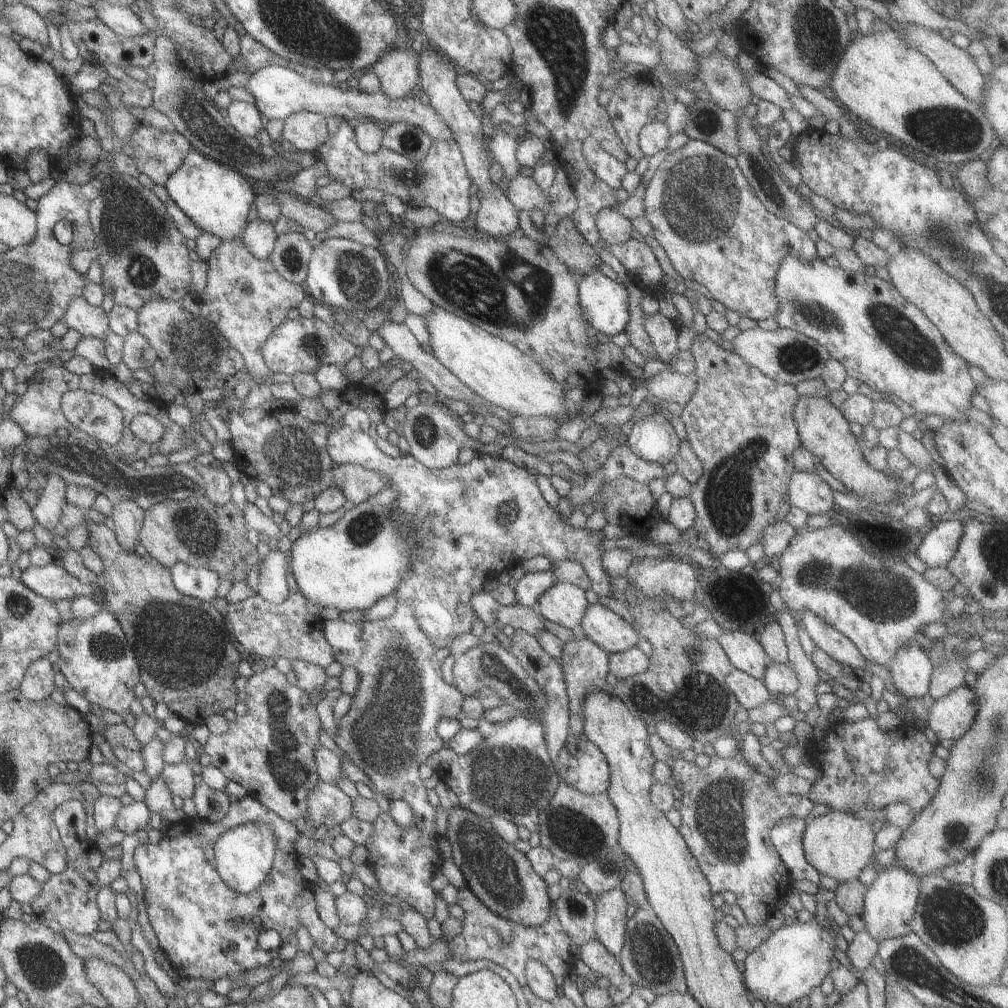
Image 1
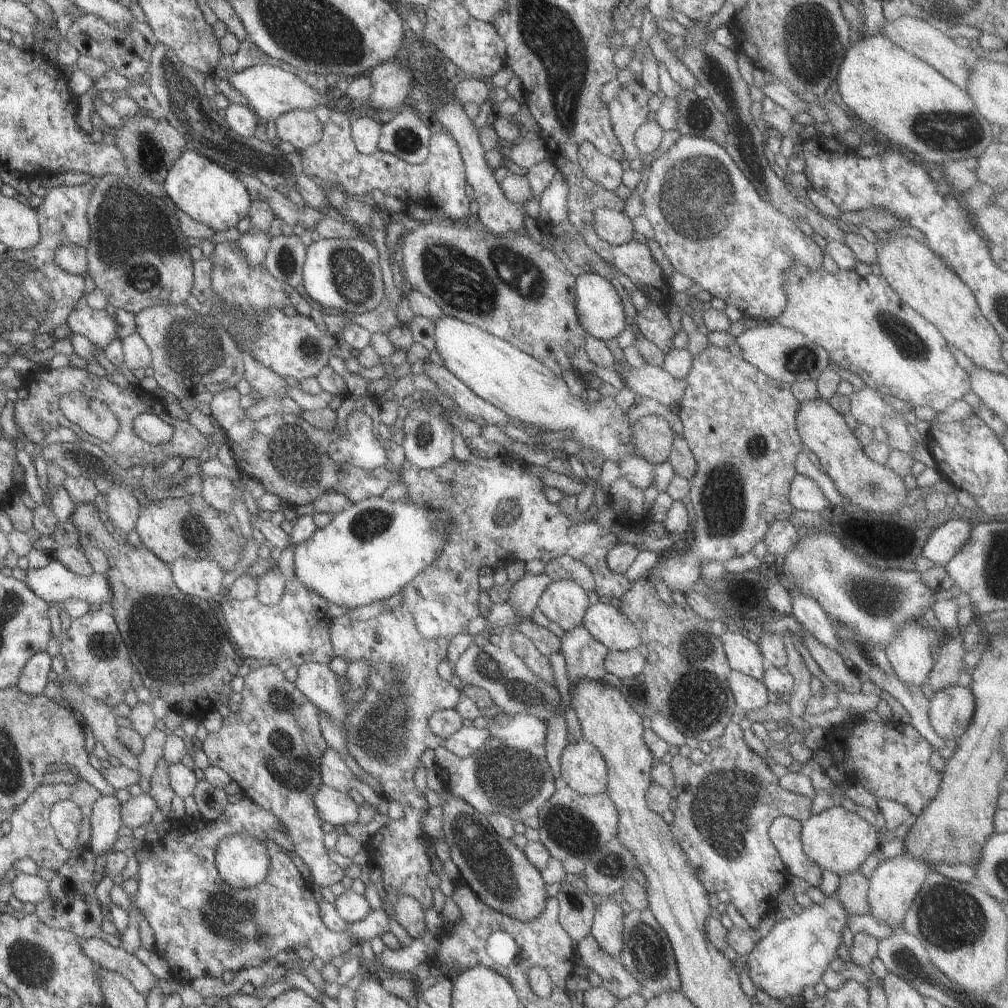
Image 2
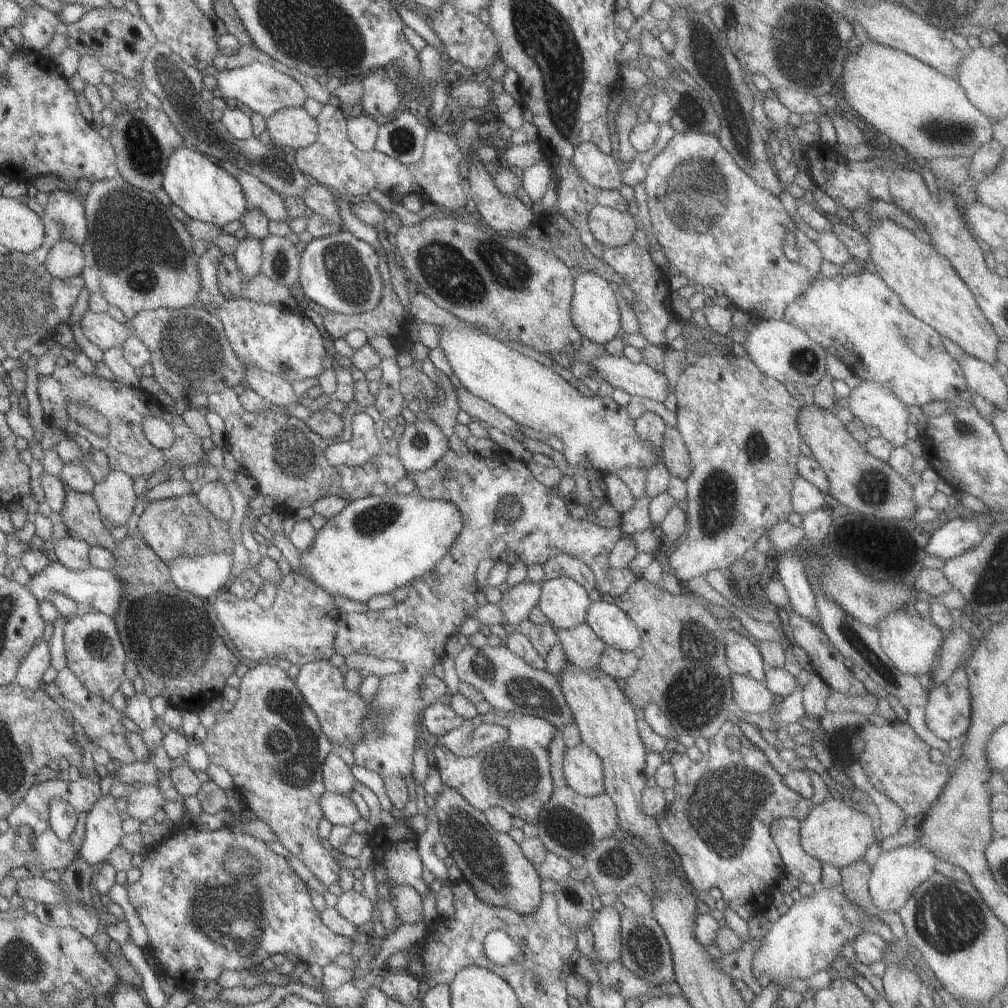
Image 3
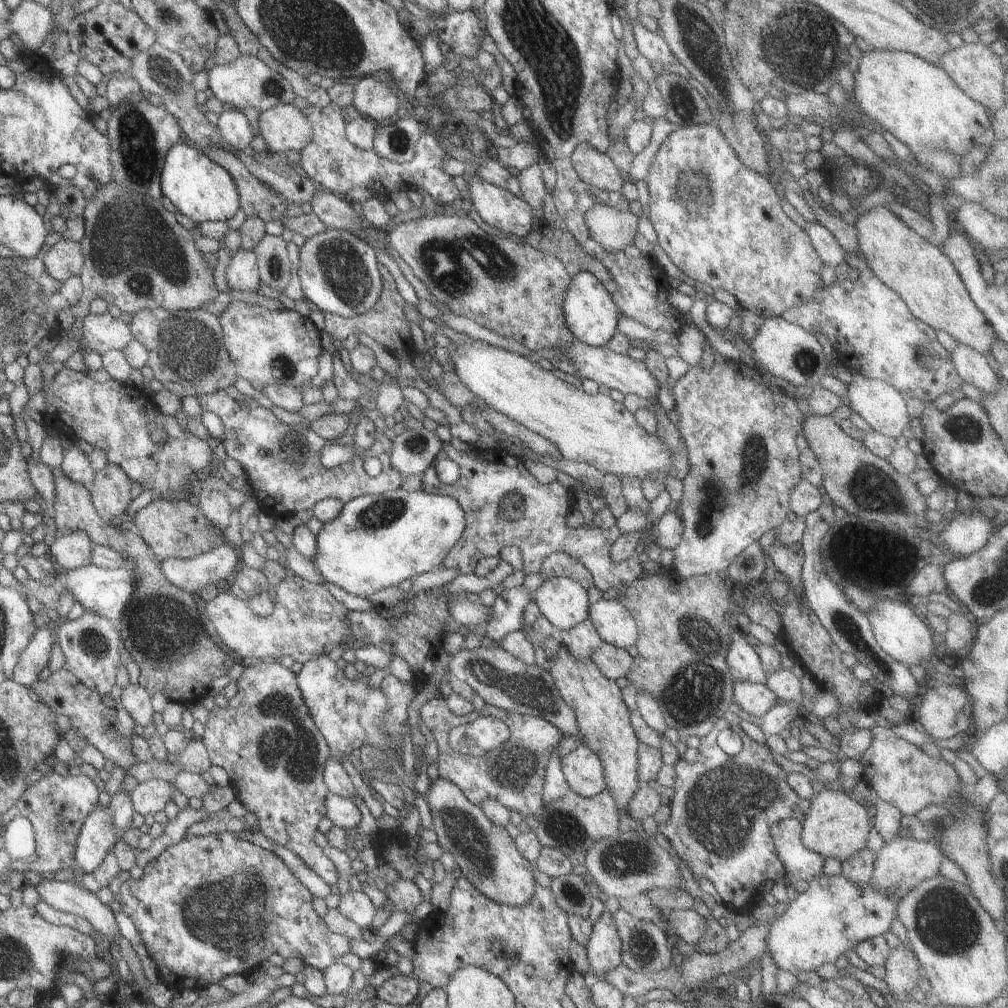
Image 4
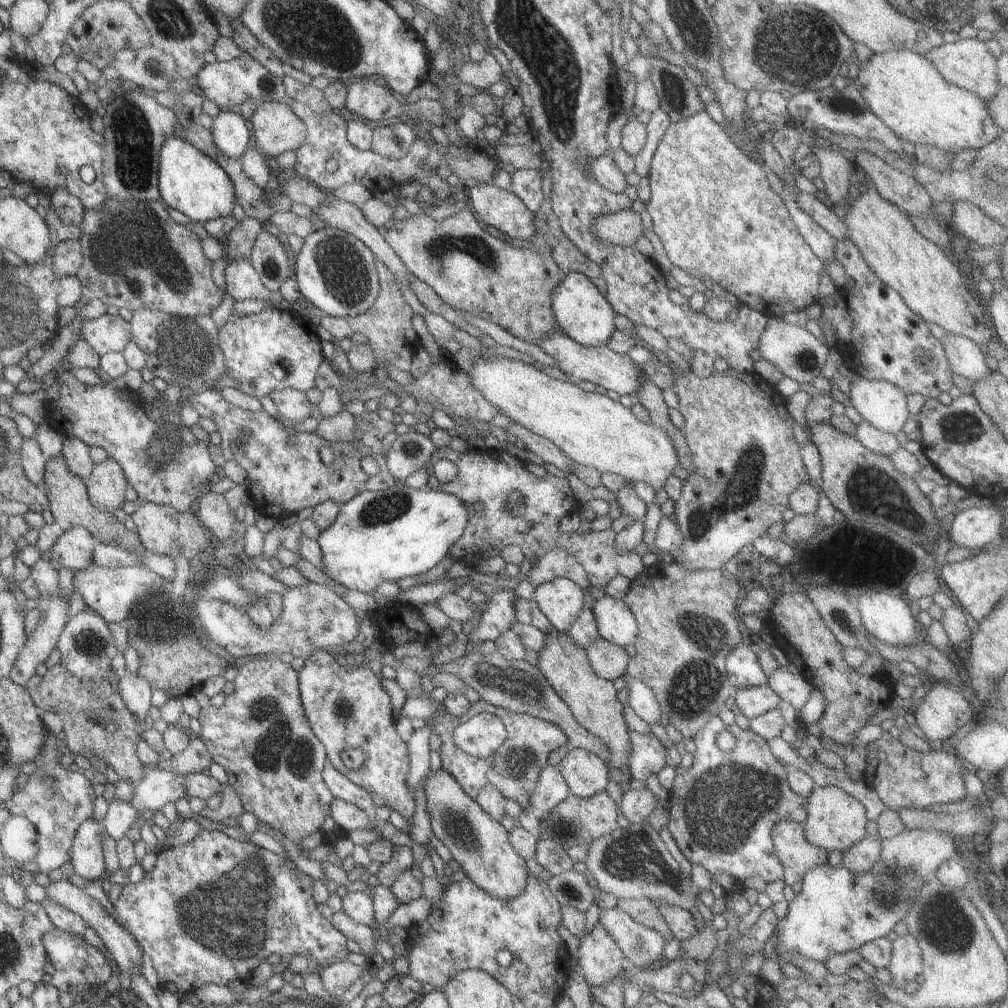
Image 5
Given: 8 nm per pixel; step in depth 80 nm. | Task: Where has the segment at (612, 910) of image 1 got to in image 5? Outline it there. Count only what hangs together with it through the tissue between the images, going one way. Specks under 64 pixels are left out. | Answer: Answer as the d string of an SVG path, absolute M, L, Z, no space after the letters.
M599 924L580 938L576 969L589 987L613 982L625 963L621 950Z

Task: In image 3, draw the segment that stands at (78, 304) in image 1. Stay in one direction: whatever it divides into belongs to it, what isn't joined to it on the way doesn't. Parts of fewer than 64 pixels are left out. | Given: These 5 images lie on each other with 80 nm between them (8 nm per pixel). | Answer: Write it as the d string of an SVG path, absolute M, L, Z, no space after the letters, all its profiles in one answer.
M87 310L80 316L78 325L83 336L102 351L109 347L119 347L131 334L123 323L114 320L107 312L94 313Z

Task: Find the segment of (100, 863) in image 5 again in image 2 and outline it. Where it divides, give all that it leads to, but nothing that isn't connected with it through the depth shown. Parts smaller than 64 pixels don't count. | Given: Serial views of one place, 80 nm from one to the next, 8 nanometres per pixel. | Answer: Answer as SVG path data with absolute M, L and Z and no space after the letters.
M101 795L92 804L90 815L90 837L85 848L94 854L94 857L107 854L117 839L117 829L122 825L120 821L120 804L115 796Z

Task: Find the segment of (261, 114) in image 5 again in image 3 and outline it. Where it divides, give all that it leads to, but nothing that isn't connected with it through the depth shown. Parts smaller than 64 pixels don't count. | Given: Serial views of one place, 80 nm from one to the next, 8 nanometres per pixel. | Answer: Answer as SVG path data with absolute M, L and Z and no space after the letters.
M301 107L283 108L263 120L269 144L299 151L317 138L315 120Z

